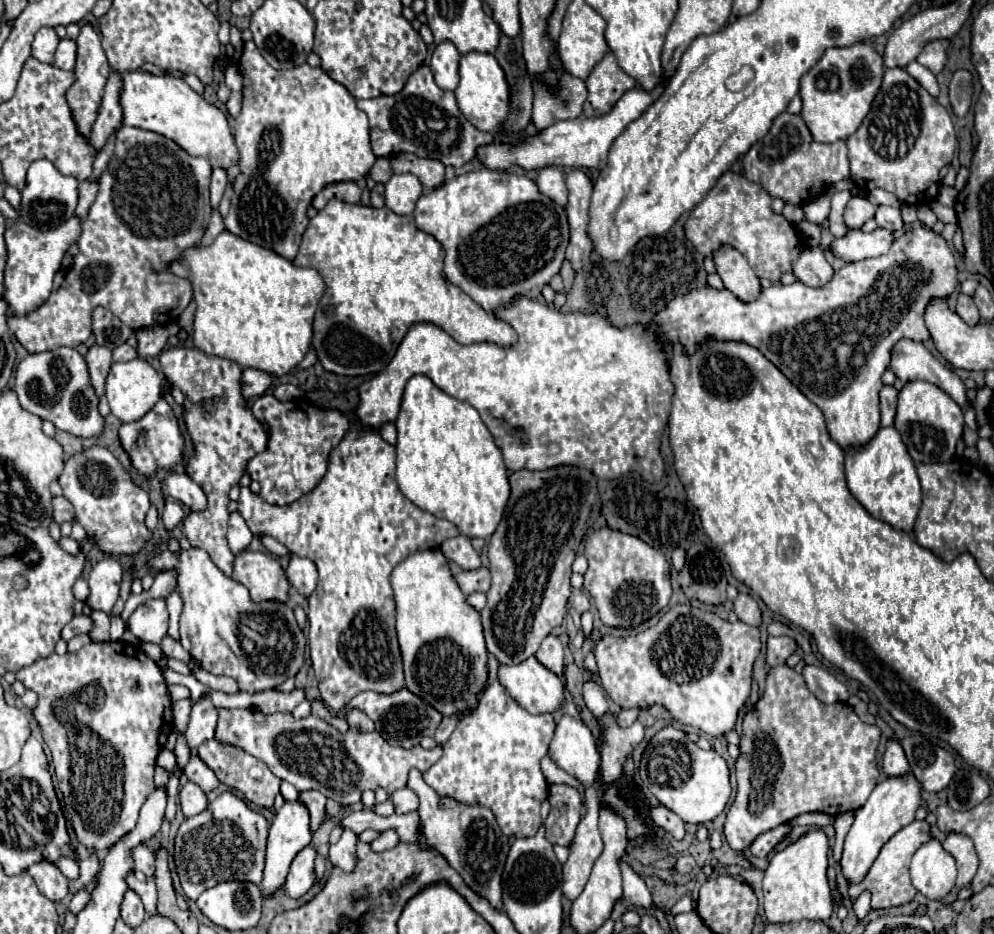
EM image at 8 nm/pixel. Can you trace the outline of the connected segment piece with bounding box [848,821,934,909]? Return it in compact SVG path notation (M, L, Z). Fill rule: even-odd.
M912 821L910 825L906 825L904 829L900 829L880 851L878 859L874 861L872 869L868 871L866 879L860 883L860 885L850 885L848 887L848 893L850 893L850 899L856 901L856 897L868 889L872 891L872 909L890 909L890 907L898 907L898 905L906 905L908 901L914 899L916 895L916 889L914 885L910 883L910 877L908 877L908 865L910 865L910 859L912 855L916 853L918 847L922 847L924 843L928 843L928 839L934 839L932 833L930 833L930 823L928 821Z

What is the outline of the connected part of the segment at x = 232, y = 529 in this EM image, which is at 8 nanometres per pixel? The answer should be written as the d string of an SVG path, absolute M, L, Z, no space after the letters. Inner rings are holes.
M236 511L230 515L230 523L228 523L228 545L234 553L244 551L252 541L252 531L248 529L248 525L244 523L244 517Z

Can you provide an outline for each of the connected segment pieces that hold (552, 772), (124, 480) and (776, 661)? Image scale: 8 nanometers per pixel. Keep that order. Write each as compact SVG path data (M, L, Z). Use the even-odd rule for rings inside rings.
M544 757L544 759L542 759L542 773L544 773L544 777L546 777L550 783L568 783L568 785L578 787L580 793L584 793L584 787L582 787L572 775L568 775L568 773L562 771L560 767L556 767L556 763L552 763L550 757Z
M90 447L70 457L58 479L64 497L74 505L78 523L88 535L96 535L96 543L110 555L132 555L144 547L152 533L144 525L148 513L148 493L132 483L120 461L104 447Z
M768 637L766 643L766 663L770 667L786 663L786 659L796 653L798 643L792 637Z

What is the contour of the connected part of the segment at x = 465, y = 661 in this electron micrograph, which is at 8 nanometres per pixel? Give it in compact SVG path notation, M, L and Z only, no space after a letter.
M426 549L408 555L408 559L396 565L390 581L396 599L396 629L404 659L406 689L436 707L442 717L456 715L458 721L464 719L472 709L476 709L476 703L488 683L488 651L480 625L480 613L466 603L466 595L460 591L454 575L450 573L448 559L440 549Z

